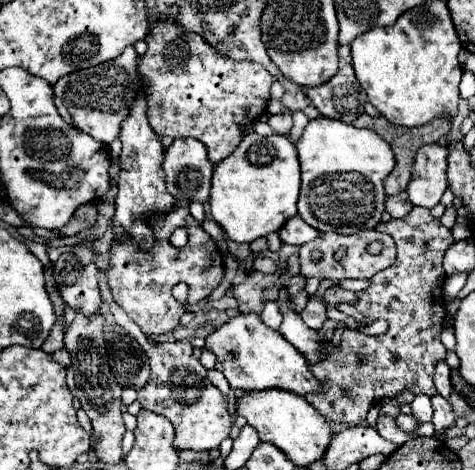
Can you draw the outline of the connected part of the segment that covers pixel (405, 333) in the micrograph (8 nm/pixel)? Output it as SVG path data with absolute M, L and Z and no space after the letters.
M415 206L405 218L381 222L377 224L377 230L389 232L397 244L397 260L377 272L371 280L371 286L363 292L359 292L359 300L355 308L367 316L369 322L373 320L387 320L389 330L381 336L365 336L359 330L345 330L341 348L335 348L331 342L327 344L327 358L319 364L309 364L311 372L325 384L325 392L321 396L305 396L327 420L331 422L343 422L347 426L357 426L365 420L371 404L383 402L385 398L395 398L403 390L411 390L413 394L427 394L435 396L435 384L433 384L433 372L435 364L439 360L445 360L445 346L441 344L441 328L445 322L445 300L443 300L443 254L445 250L455 242L449 228L441 224L441 220L433 218L427 208Z

